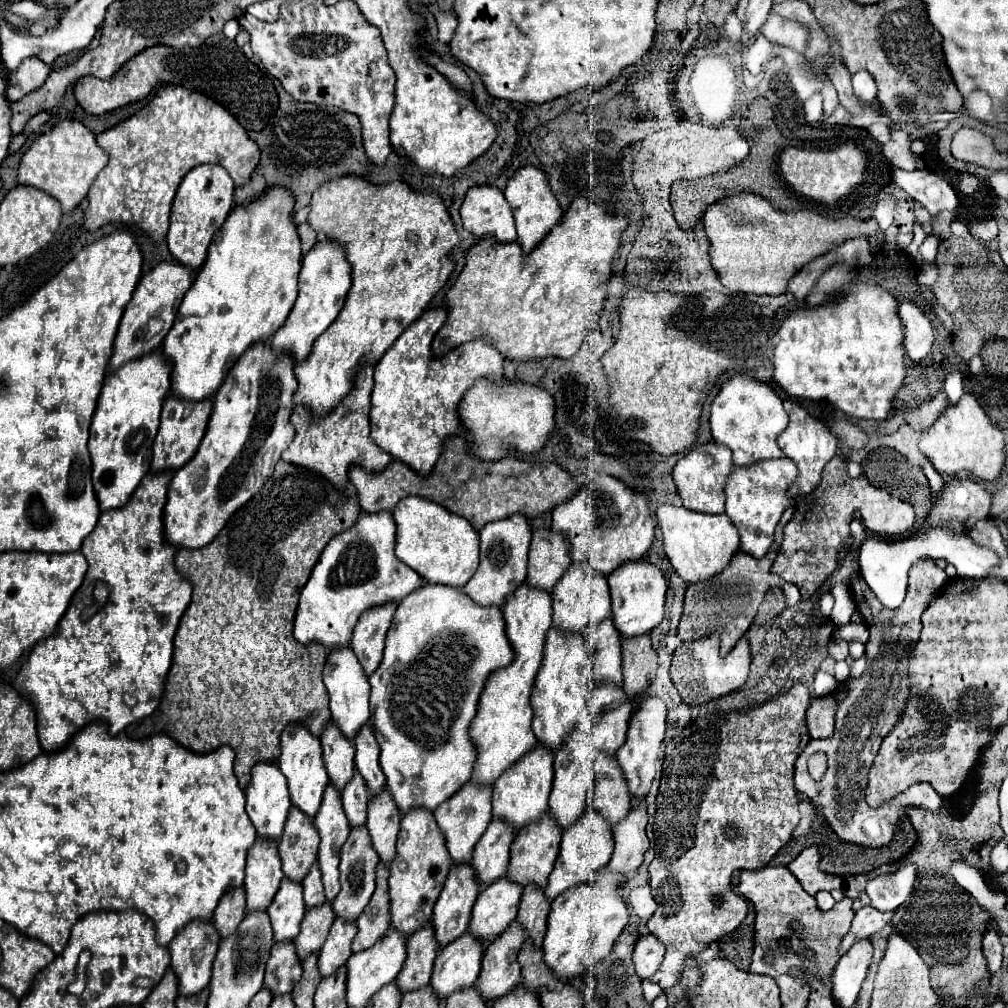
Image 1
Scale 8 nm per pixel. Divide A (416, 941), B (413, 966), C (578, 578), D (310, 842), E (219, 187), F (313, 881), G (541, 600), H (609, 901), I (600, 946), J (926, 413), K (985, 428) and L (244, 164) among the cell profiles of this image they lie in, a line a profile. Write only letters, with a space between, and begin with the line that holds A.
A B
C
D
E
F
G
H I
J
K
L

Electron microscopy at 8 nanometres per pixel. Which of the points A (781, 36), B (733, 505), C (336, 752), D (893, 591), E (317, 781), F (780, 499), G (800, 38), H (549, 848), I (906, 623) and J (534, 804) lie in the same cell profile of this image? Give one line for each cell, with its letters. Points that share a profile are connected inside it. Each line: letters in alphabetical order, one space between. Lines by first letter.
A G
B F
C
D
E
H
I
J

